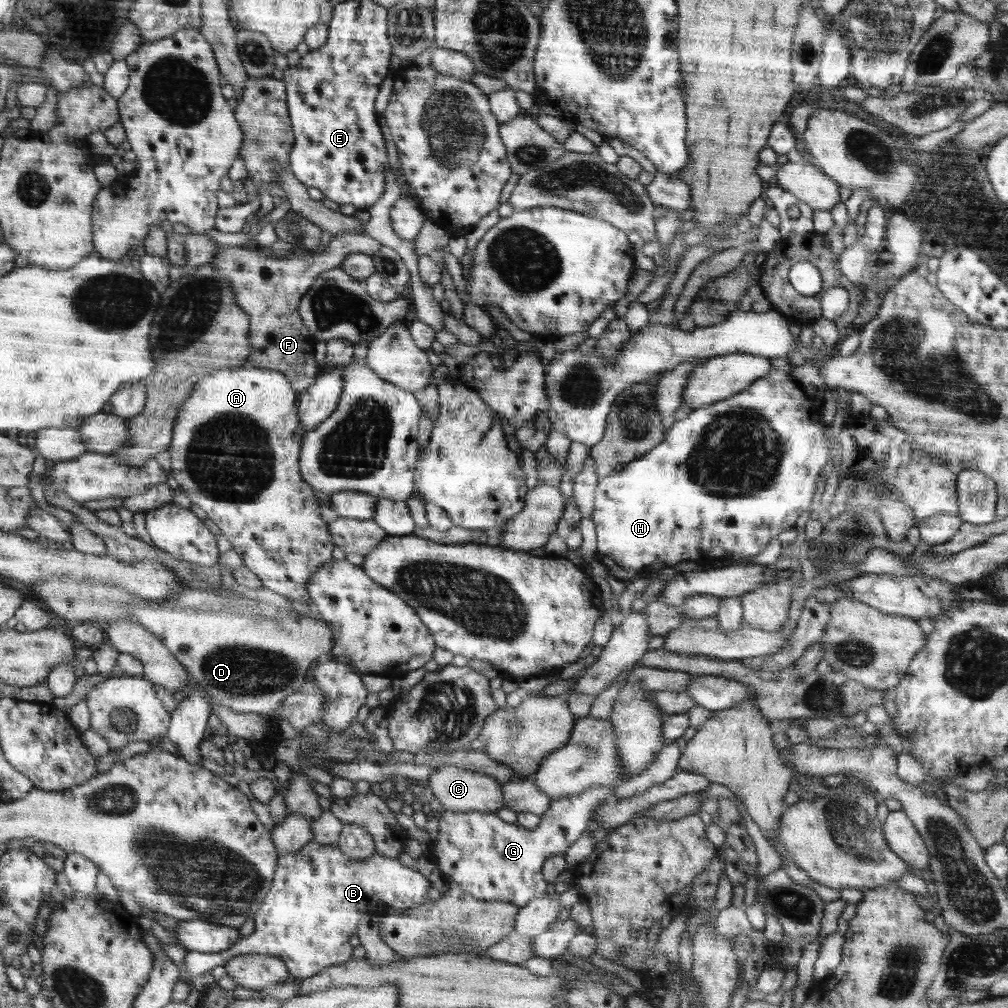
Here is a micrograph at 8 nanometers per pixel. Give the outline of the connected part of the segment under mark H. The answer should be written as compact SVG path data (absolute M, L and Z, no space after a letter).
M772 366L766 376L757 378L750 386L734 396L693 409L688 418L676 421L667 430L665 439L646 455L618 468L612 475L606 475L606 478L599 478L596 493L594 493L594 512L590 519L594 521L596 527L598 548L596 557L606 567L609 577L629 583L635 578L646 577L647 571L654 563L662 563L670 567L681 562L695 562L703 567L704 562L710 562L716 558L752 558L762 553L774 537L795 527L798 517L812 505L818 478L822 468L828 462L828 446L824 436L824 427L827 425L820 416L820 411L822 411L820 399L807 395L793 377Z

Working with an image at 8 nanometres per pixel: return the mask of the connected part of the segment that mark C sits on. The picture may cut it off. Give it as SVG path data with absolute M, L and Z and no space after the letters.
M453 766L438 767L429 776L429 786L435 797L446 811L483 811L496 813L503 806L502 783L496 781L490 775L472 771L470 768L462 769Z

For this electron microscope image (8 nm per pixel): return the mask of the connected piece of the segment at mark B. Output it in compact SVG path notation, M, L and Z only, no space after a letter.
M313 840L296 852L282 855L278 860L276 876L272 888L269 890L260 912L254 918L254 932L250 936L242 937L237 945L220 952L188 951L184 962L188 978L184 982L194 989L191 982L193 978L211 973L217 967L224 967L231 958L238 955L267 954L285 960L290 979L304 979L314 977L314 974L329 969L330 966L345 965L352 958L352 946L348 944L350 936L356 935L356 927L360 918L368 914L379 919L389 913L402 913L407 909L424 905L426 890L431 883L422 873L414 868L402 866L396 858L390 858L377 852L367 859L350 859L335 844L323 845Z

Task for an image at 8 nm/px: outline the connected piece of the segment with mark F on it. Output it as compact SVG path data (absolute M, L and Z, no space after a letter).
M343 232L331 238L325 248L320 248L313 253L300 253L294 256L280 258L266 257L262 252L245 249L245 246L219 249L210 262L211 266L217 267L225 278L232 282L233 290L236 291L236 302L250 314L250 343L253 352L243 362L243 366L254 366L281 371L290 379L293 389L299 392L310 389L318 376L318 364L314 360L314 345L316 338L309 330L308 325L300 315L300 298L313 286L314 276L320 276L327 270L332 270L342 264L345 258L354 253L366 253L373 255L381 249L382 244L362 232Z

